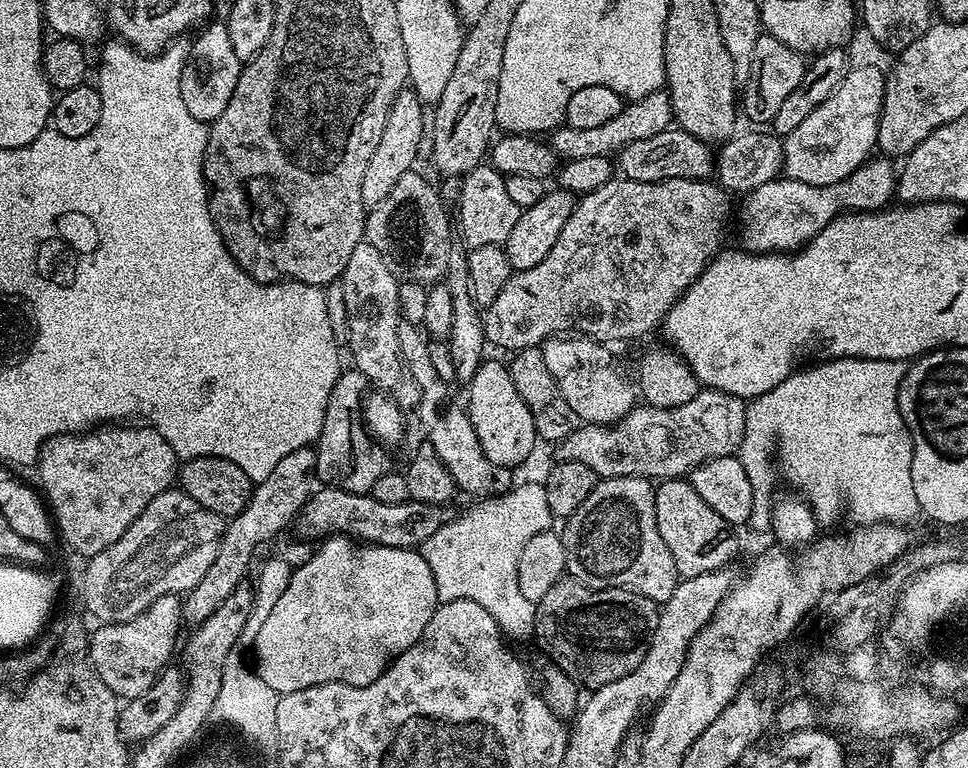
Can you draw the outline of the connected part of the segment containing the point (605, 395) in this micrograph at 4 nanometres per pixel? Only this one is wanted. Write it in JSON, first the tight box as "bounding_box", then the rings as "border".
{"bounding_box":[539,334,637,424],"border":[[[557,334],[540,344],[539,350],[542,358],[546,358],[550,378],[554,378],[562,398],[566,398],[566,406],[574,410],[577,421],[585,424],[614,424],[622,420],[637,403],[637,389],[633,385],[631,388],[627,378],[616,372],[612,356],[607,352],[609,349],[603,343],[597,343],[585,335]]]}

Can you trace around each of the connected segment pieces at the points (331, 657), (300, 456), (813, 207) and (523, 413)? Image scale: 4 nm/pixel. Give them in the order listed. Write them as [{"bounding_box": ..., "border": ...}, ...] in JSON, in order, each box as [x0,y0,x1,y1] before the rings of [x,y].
[{"bounding_box":[254,534,438,696],"border":[[[339,534],[321,544],[301,568],[293,571],[282,598],[256,635],[254,671],[280,696],[319,684],[366,686],[374,682],[396,657],[418,642],[438,607],[434,574],[419,551],[365,544]]]},{"bounding_box":[182,446,316,626],"border":[[[309,446],[290,450],[274,471],[270,478],[259,481],[253,487],[252,497],[244,510],[227,521],[224,533],[218,546],[218,555],[214,562],[210,562],[210,570],[206,570],[204,577],[187,593],[186,601],[183,603],[182,616],[189,625],[195,626],[206,622],[210,614],[215,610],[217,604],[241,583],[240,580],[248,570],[252,559],[256,556],[256,547],[272,540],[284,527],[291,525],[304,508],[305,502],[314,495],[312,480],[316,475],[316,450]]]},{"bounding_box":[740,156,898,254],"border":[[[874,156],[842,182],[810,186],[782,176],[751,190],[740,210],[741,244],[754,254],[793,252],[816,237],[843,210],[881,211],[895,195],[898,174],[889,157]]]},{"bounding_box":[466,359,538,470],"border":[[[485,359],[476,368],[472,379],[467,381],[468,408],[466,422],[478,434],[478,446],[482,446],[482,454],[490,458],[498,466],[506,466],[513,470],[535,450],[538,445],[534,416],[522,402],[522,394],[514,387],[514,378],[510,378],[507,363],[499,364],[496,360]]]}]

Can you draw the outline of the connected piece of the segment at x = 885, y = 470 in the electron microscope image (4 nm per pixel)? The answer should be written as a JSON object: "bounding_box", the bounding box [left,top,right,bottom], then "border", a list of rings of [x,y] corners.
{"bounding_box":[738,356,920,529],"border":[[[847,356],[841,360],[816,362],[811,366],[801,367],[792,375],[786,377],[774,390],[755,397],[747,405],[745,410],[745,432],[742,434],[738,455],[746,474],[750,478],[750,486],[752,487],[751,527],[767,529],[770,524],[770,501],[768,502],[768,499],[772,496],[772,451],[775,448],[776,456],[780,459],[781,470],[788,472],[789,482],[796,484],[798,490],[796,492],[802,494],[803,499],[812,509],[821,525],[830,523],[843,510],[844,504],[848,504],[849,510],[854,515],[861,516],[859,519],[864,522],[891,522],[903,525],[904,520],[912,520],[915,516],[918,516],[920,503],[914,494],[914,482],[912,481],[912,433],[908,431],[902,414],[898,410],[898,390],[900,389],[900,383],[904,380],[905,371],[906,364],[902,360],[863,360],[862,358]]]}

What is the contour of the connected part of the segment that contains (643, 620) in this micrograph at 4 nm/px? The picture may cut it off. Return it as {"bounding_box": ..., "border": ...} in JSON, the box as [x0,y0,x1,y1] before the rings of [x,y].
{"bounding_box":[535,578,660,690],"border":[[[562,578],[558,582],[554,582],[554,586],[550,586],[550,590],[546,590],[546,594],[542,594],[542,598],[535,601],[536,606],[536,630],[535,639],[540,639],[542,647],[548,651],[548,656],[555,667],[560,668],[571,680],[575,680],[577,685],[583,686],[585,689],[593,690],[598,687],[605,686],[608,682],[615,682],[620,678],[625,678],[632,670],[642,663],[644,655],[648,650],[649,639],[658,626],[660,613],[658,606],[650,598],[646,598],[642,594],[632,591],[630,588],[591,588],[582,582],[571,578]]]}

